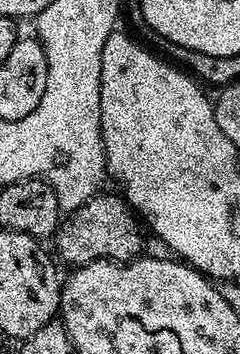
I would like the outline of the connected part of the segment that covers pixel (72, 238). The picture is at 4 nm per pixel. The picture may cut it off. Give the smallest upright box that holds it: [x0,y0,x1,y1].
[55,193,146,267]

